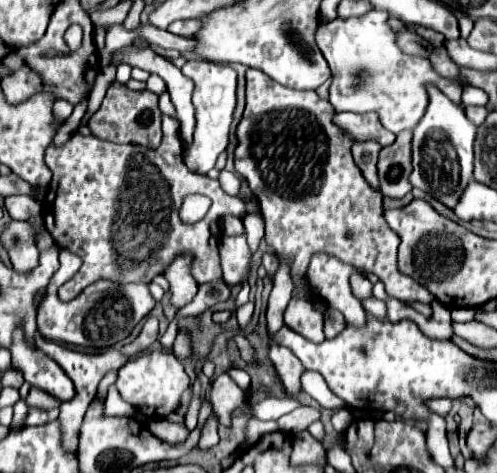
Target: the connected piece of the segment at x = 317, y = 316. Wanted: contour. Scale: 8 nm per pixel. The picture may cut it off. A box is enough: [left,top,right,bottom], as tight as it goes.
[285,298,323,342]

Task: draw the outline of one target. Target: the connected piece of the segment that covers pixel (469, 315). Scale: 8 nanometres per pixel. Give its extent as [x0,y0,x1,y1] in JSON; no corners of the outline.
[451,308,477,322]

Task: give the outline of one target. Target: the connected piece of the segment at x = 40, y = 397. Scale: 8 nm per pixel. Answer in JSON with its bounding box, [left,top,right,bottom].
[25,388,59,410]

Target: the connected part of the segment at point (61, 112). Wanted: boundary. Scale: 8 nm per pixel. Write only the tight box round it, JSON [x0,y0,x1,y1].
[53,100,73,120]

